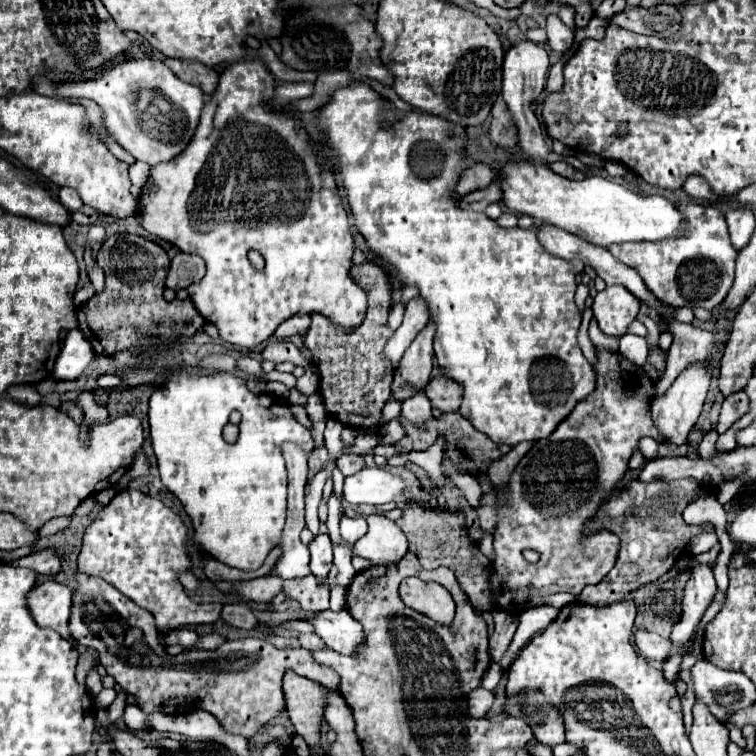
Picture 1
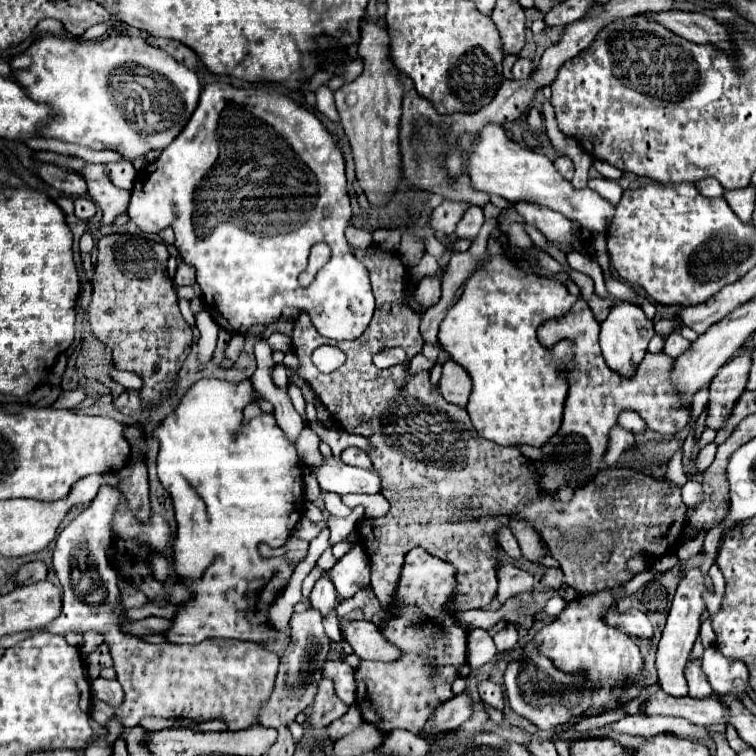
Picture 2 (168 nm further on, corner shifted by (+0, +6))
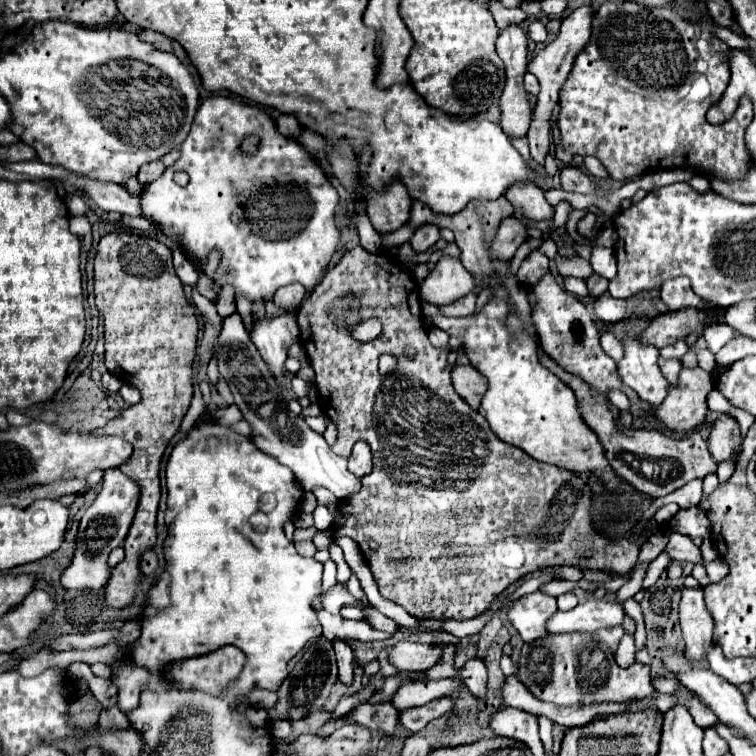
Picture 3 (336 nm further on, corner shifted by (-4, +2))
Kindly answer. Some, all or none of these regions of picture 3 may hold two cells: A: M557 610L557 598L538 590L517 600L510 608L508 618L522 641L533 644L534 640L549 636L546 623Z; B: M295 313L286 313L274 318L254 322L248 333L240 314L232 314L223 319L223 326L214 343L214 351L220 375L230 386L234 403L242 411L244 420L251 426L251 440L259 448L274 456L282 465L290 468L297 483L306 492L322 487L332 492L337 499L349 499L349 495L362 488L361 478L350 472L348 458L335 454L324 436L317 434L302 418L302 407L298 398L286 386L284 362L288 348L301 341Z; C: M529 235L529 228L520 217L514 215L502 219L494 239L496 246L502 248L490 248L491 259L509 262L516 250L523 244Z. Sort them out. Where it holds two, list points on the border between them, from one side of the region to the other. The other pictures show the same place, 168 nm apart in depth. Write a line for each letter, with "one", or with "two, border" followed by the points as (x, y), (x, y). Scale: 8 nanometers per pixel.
A: one
B: two, border (249, 333), (249, 337), (259, 356), (279, 388), (285, 406), (295, 416), (299, 416)
C: one

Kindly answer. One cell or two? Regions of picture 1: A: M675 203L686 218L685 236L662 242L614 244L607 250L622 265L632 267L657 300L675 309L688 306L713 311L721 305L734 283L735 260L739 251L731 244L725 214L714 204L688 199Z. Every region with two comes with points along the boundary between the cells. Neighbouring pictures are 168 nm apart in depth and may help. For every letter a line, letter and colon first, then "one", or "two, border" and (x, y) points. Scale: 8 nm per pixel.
A: one

